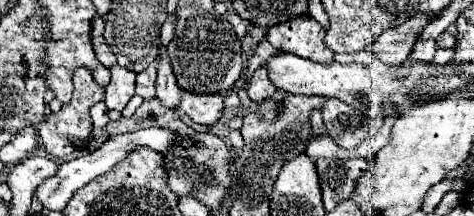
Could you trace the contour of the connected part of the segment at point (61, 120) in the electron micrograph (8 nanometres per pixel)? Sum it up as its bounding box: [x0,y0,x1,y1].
[38,68,104,156]

